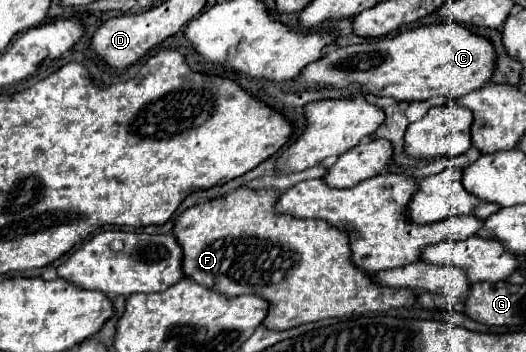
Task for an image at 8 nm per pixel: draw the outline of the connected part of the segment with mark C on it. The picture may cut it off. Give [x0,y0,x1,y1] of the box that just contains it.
[298,22,496,102]

